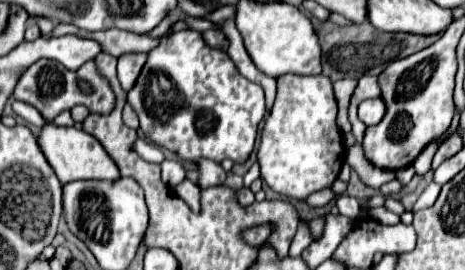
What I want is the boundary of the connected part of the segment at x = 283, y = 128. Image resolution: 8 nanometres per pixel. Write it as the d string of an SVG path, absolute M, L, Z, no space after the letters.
M286 75L278 79L274 109L266 119L258 149L260 175L270 189L302 201L310 193L332 185L344 161L342 133L334 125L334 117L336 99L328 77Z

